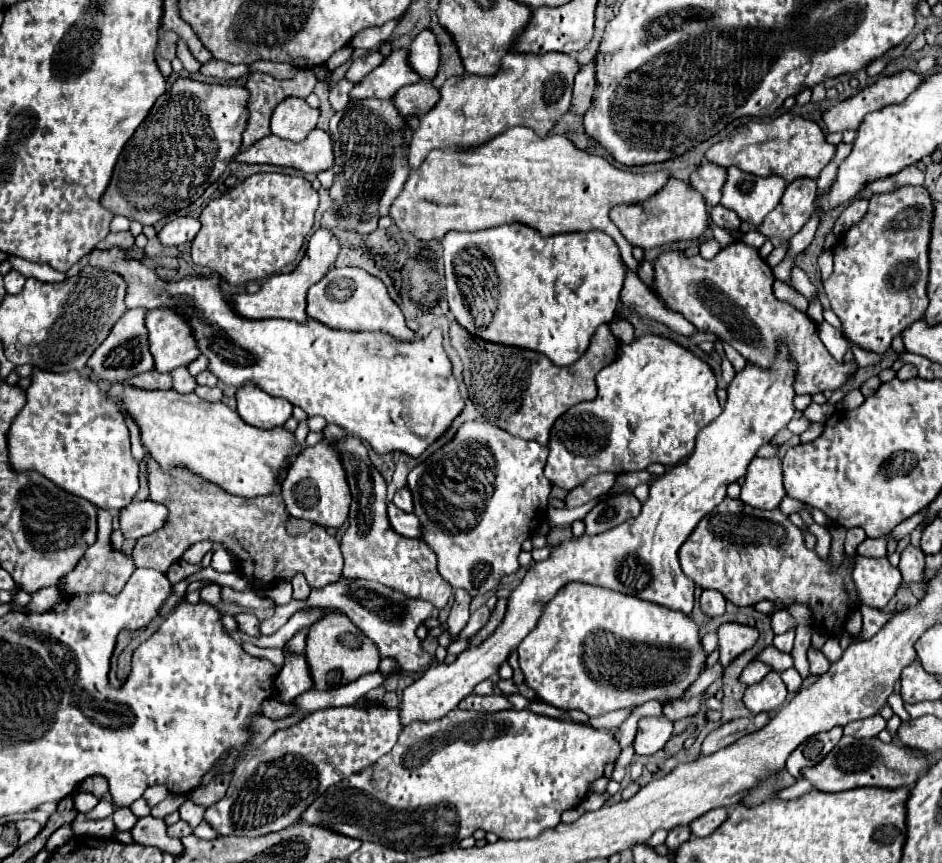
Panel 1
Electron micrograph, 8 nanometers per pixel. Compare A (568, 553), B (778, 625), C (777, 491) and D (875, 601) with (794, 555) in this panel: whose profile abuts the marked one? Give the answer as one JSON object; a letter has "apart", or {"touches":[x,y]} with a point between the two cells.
{"A":{"touches":[686,540]},"B":{"touches":[779,609]},"C":{"touches":[756,507]},"D":{"touches":[854,582]}}

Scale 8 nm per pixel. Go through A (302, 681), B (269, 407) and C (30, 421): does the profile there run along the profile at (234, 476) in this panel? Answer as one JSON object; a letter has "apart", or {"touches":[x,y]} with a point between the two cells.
{"A":"apart","B":{"touches":[253,425]},"C":{"touches":[113,400]}}

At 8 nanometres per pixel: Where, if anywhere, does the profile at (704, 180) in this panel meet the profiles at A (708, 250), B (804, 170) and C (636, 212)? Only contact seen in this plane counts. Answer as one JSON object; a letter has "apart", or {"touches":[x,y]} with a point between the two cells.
{"A":"apart","B":{"touches":[715,163]},"C":{"touches":[700,194]}}

